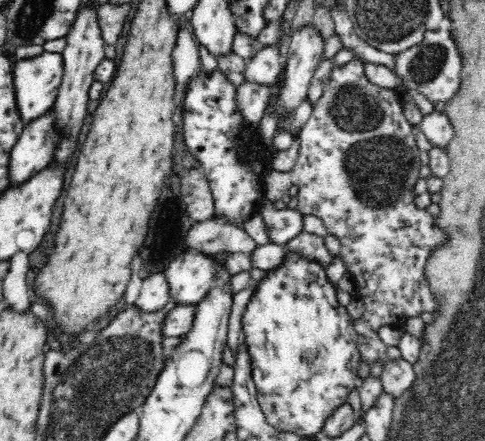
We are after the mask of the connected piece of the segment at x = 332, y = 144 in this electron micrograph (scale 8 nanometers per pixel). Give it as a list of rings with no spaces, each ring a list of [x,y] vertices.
[[[354,59],[333,67],[330,80],[325,85],[324,94],[298,134],[301,142],[294,167],[281,174],[271,172],[265,176],[265,197],[272,202],[281,200],[288,188],[296,185],[297,210],[303,215],[318,216],[327,231],[340,239],[339,255],[357,282],[356,293],[362,296],[360,306],[363,314],[353,319],[353,327],[358,333],[356,346],[360,360],[369,366],[376,362],[384,366],[388,362],[387,346],[381,341],[379,330],[383,326],[402,329],[408,318],[420,317],[423,312],[436,314],[439,310],[439,302],[425,275],[425,266],[432,253],[448,242],[449,236],[437,225],[436,203],[426,210],[415,205],[416,197],[412,190],[420,176],[420,150],[412,133],[413,127],[406,121],[400,107],[396,90],[372,84],[364,75],[364,63]]]

